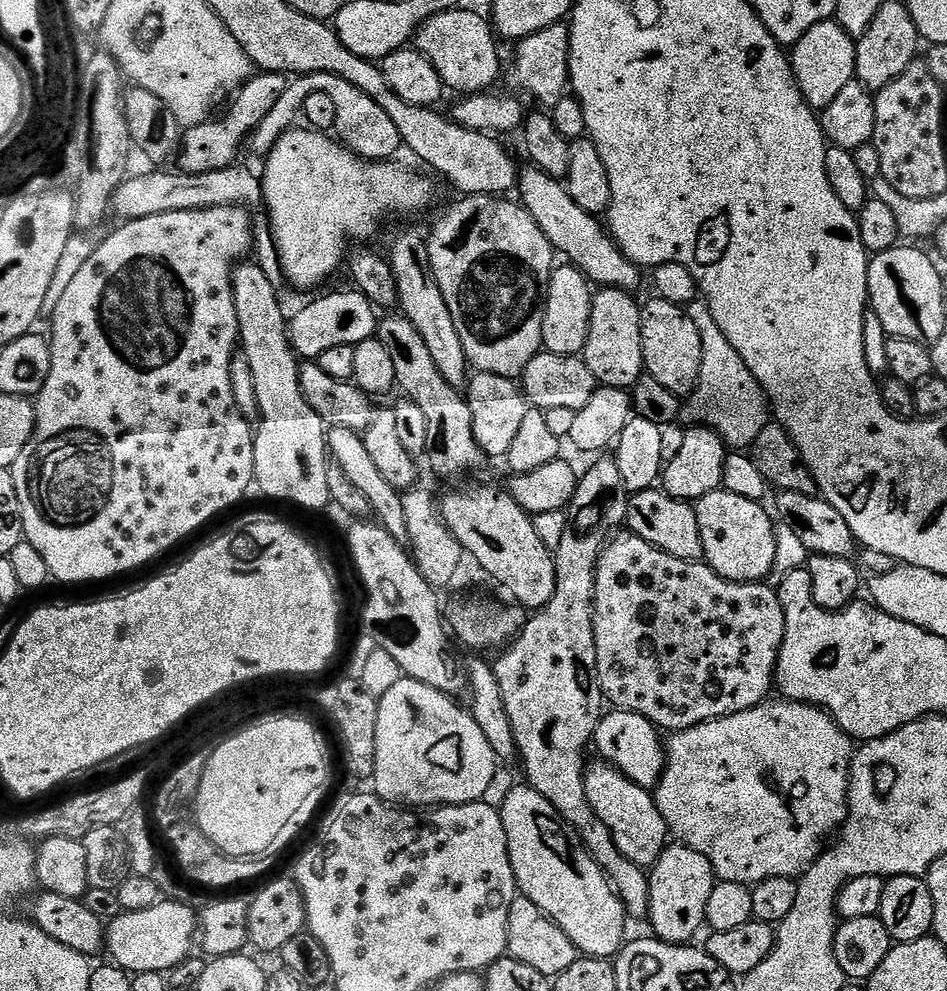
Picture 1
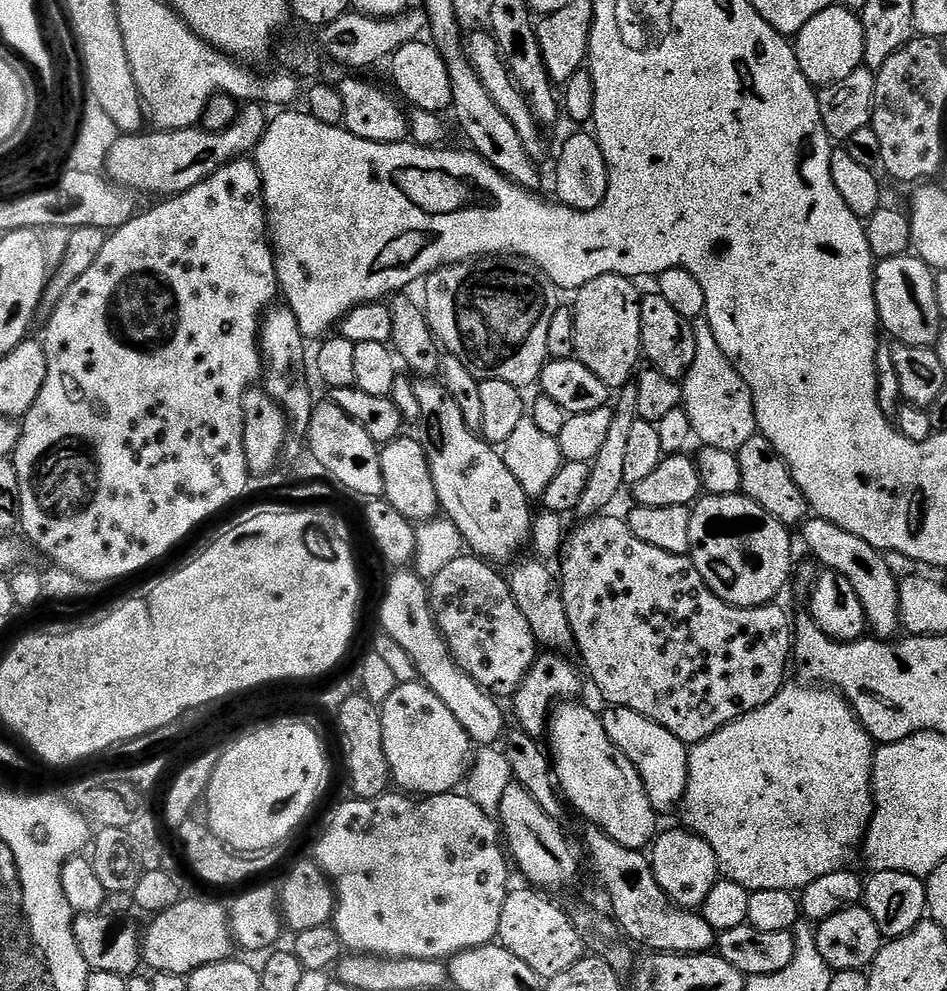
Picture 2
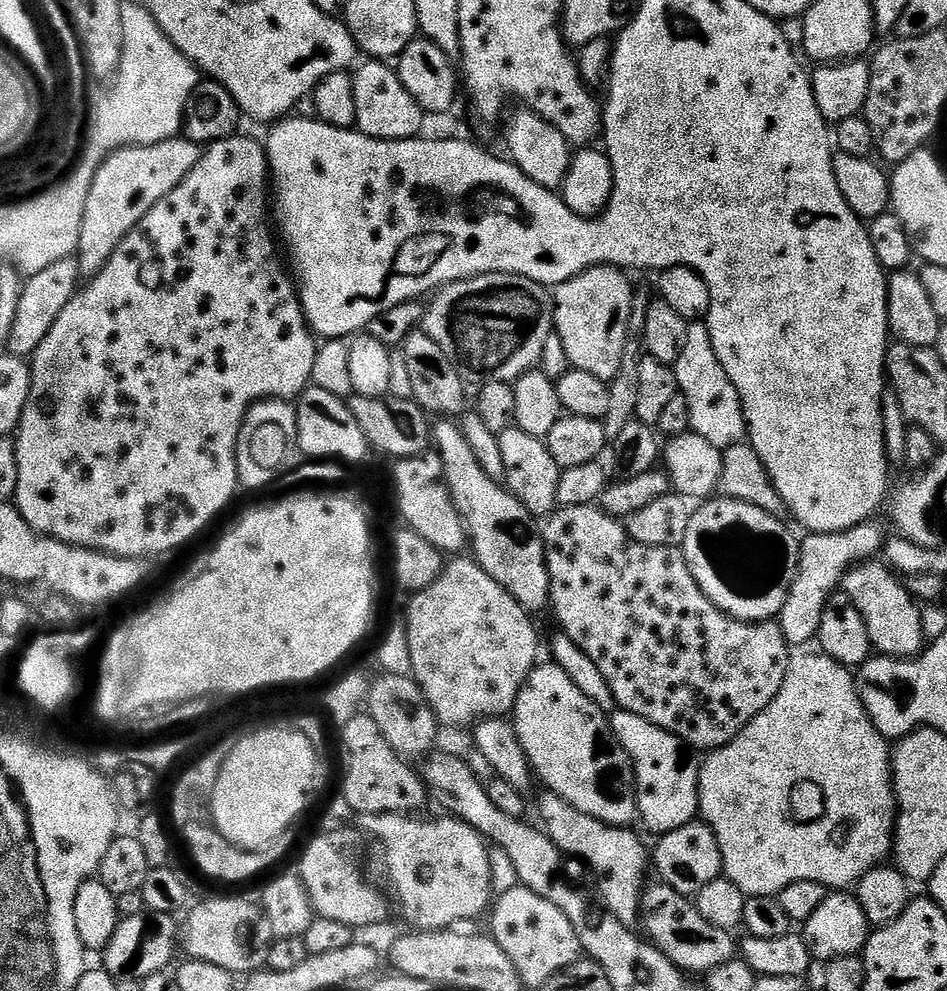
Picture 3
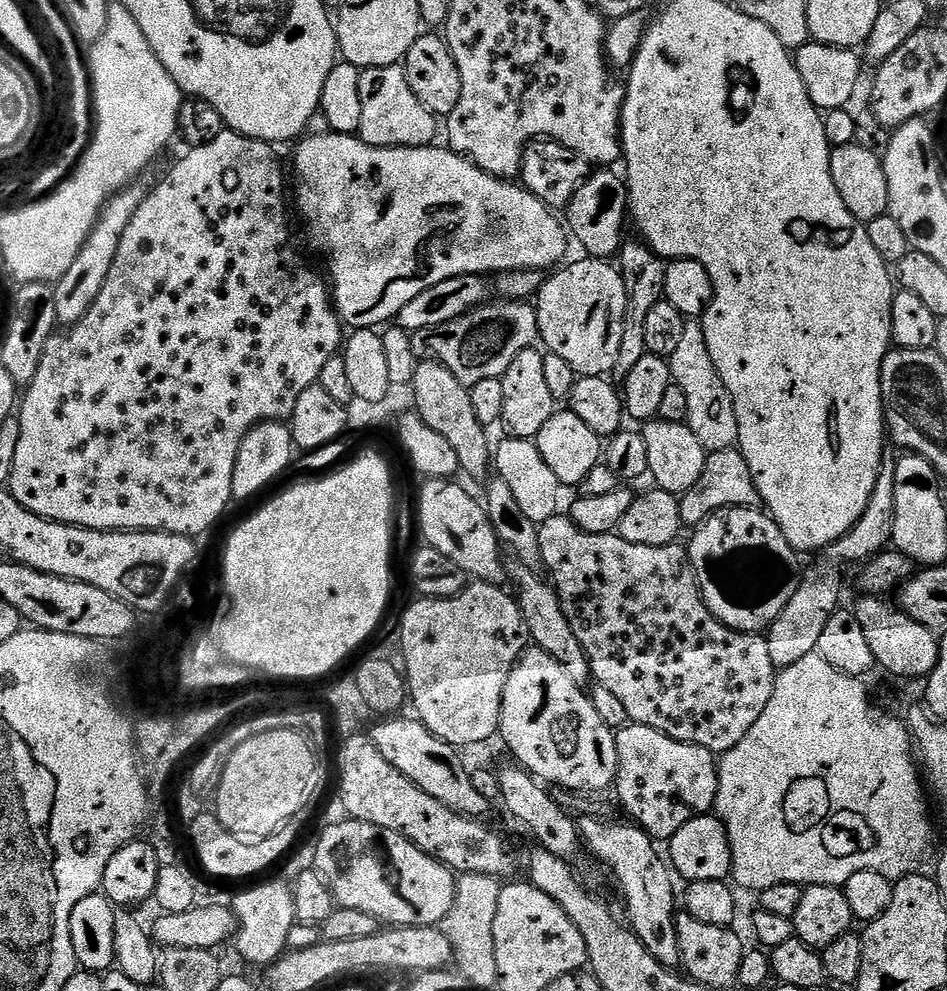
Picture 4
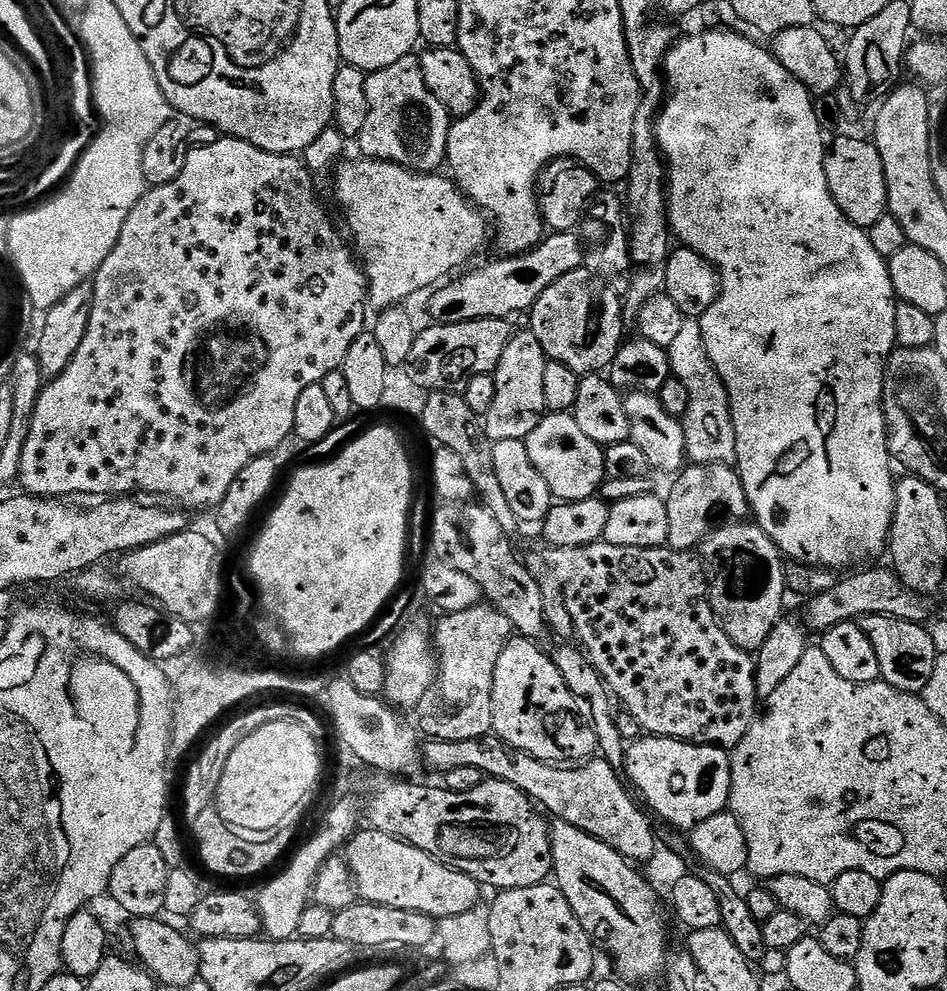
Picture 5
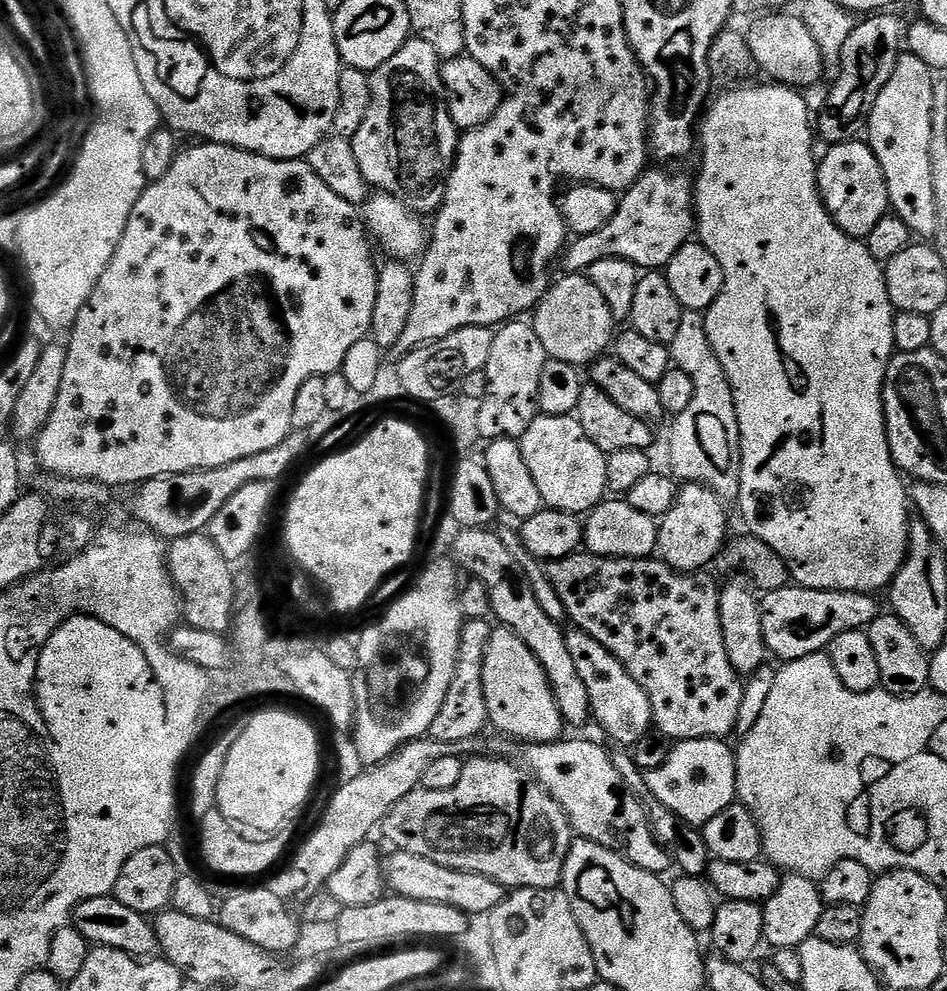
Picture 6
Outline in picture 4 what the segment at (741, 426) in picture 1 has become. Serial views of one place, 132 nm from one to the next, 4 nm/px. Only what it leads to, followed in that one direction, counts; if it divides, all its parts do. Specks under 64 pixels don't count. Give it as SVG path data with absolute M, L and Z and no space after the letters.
M699 319L688 320L686 331L682 333L680 344L670 357L670 363L674 383L686 390L686 398L690 402L686 423L694 430L698 442L702 442L705 453L737 447L738 418L734 414L734 402L722 378L718 378L714 362L710 362L710 349L706 346L704 326Z

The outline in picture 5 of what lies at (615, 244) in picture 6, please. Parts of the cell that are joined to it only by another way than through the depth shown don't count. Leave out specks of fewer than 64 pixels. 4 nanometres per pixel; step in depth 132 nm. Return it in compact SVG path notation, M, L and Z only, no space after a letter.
M575 231L552 232L528 252L499 259L473 272L460 274L465 276L457 275L441 283L428 300L428 312L433 316L431 319L437 324L457 324L471 320L508 320L511 312L527 313L538 298L542 298L546 289L558 282L558 278L566 278L566 274L582 267L584 245Z

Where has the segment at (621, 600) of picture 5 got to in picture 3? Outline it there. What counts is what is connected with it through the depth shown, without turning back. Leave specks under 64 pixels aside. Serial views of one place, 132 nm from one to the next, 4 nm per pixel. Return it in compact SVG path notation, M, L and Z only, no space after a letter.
M596 504L569 508L557 507L556 511L543 521L542 535L548 573L552 583L551 615L556 615L556 620L560 623L559 631L566 633L570 642L574 642L574 646L578 646L578 650L582 650L582 654L588 655L590 662L598 666L602 678L610 682L610 690L614 693L617 709L638 714L638 718L646 718L646 722L674 734L689 749L715 750L738 738L738 734L742 734L742 730L746 730L746 726L750 726L750 722L754 722L754 718L758 718L758 714L762 714L762 710L766 710L766 706L774 702L778 690L782 690L782 682L786 678L790 659L790 645L783 636L782 630L776 622L747 624L745 620L736 620L722 610L718 610L718 606L714 606L714 602L710 602L710 598L702 594L679 547L642 546L642 542L634 542L634 538L630 538L627 527L617 517L608 515Z

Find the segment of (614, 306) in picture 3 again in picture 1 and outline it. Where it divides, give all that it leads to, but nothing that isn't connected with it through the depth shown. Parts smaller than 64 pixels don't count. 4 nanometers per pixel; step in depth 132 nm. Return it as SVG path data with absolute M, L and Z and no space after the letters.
M600 288L593 295L590 310L590 334L582 359L590 366L597 385L606 388L631 390L645 375L642 358L642 330L640 329L641 305L636 304L637 297L620 288Z

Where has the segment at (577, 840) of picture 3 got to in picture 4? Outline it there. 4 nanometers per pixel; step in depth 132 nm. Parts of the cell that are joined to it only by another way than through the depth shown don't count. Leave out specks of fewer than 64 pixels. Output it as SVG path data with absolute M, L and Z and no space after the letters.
M596 816L579 817L580 839L586 852L588 848L589 854L598 863L605 864L612 871L612 876L620 887L620 896L624 899L624 908L628 911L626 923L642 942L642 946L646 946L650 958L654 958L665 968L679 969L681 963L676 925L678 888L676 892L675 886L672 885L673 873L661 851L659 854L656 850L657 841L635 823L627 823L599 820Z

